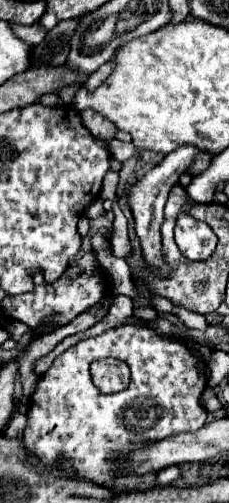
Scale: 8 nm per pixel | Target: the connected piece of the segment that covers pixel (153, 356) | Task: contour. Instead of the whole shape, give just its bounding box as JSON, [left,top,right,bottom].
[25,325,207,485]

